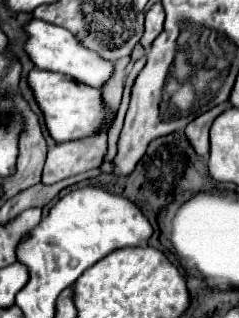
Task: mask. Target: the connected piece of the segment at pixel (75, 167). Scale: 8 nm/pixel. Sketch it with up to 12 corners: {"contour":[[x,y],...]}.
{"contour":[[107,133],[57,143],[47,153],[43,183],[97,169]]}

